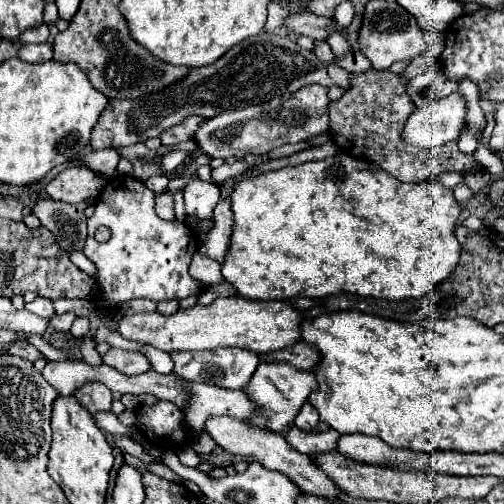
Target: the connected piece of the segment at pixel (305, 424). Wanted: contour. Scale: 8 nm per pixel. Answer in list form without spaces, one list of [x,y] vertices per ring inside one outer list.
[[[305,402],[305,406],[299,410],[299,414],[295,416],[295,422],[293,422],[299,430],[305,430],[305,432],[311,432],[317,428],[319,424],[319,414],[317,414],[317,408],[309,402]]]

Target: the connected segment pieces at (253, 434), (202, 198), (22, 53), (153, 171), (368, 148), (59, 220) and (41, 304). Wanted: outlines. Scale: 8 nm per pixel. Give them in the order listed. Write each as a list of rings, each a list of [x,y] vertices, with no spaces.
[[[229,416],[209,418],[205,422],[205,432],[209,432],[213,436],[215,444],[225,448],[225,450],[229,450],[233,454],[241,454],[241,456],[253,456],[267,470],[277,470],[277,472],[289,474],[289,478],[301,490],[305,490],[305,494],[313,494],[313,496],[327,498],[327,500],[339,500],[339,496],[341,496],[341,490],[337,490],[337,486],[333,486],[333,482],[329,482],[329,478],[325,478],[325,472],[319,470],[317,462],[313,462],[311,456],[293,450],[287,444],[287,440],[283,438],[283,434],[273,434],[269,430],[261,430],[261,428],[249,426],[247,422],[237,420],[237,418],[229,418]]]
[[[193,178],[185,188],[185,212],[199,220],[211,220],[213,208],[221,198],[221,190],[213,182],[203,182]]]
[[[25,44],[19,50],[19,58],[25,60],[25,62],[31,62],[31,64],[39,64],[39,62],[51,60],[53,50],[51,50],[49,44]]]
[[[133,144],[133,146],[125,146],[125,148],[115,148],[119,152],[121,158],[127,158],[135,172],[133,176],[137,180],[147,180],[151,176],[157,176],[157,174],[163,174],[163,168],[161,168],[161,160],[167,152],[175,150],[175,148],[169,148],[169,146],[161,146],[159,150],[149,150],[145,144]]]
[[[367,70],[353,74],[353,82],[349,82],[349,90],[343,94],[343,98],[329,104],[329,132],[335,146],[343,154],[375,162],[401,182],[423,182],[437,178],[443,172],[479,172],[479,164],[475,162],[473,154],[463,154],[455,140],[435,150],[415,148],[401,142],[401,128],[405,126],[407,116],[415,110],[415,104],[407,94],[407,86],[409,82],[405,82],[401,74],[393,74],[389,70]]]
[[[43,198],[35,204],[33,214],[41,220],[41,226],[51,230],[57,238],[57,244],[67,252],[83,250],[87,238],[87,220],[83,210],[85,202],[67,204],[51,198]]]
[[[36,298],[31,303],[25,304],[25,309],[29,309],[33,313],[42,314],[44,318],[52,318],[54,313],[53,303],[47,298]]]

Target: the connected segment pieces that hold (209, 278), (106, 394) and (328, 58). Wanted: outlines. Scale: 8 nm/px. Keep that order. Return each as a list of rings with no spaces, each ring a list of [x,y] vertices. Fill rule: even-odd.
[[[195,254],[193,262],[189,266],[189,274],[191,278],[195,278],[201,286],[209,288],[209,286],[217,286],[223,282],[221,276],[221,264],[203,256],[203,254]]]
[[[89,382],[85,384],[81,390],[75,392],[75,396],[79,398],[81,406],[85,406],[91,414],[97,412],[109,412],[111,404],[113,404],[113,394],[107,386],[99,384],[99,382]]]
[[[321,40],[321,42],[315,42],[315,48],[313,48],[313,52],[315,52],[315,56],[317,56],[319,60],[323,60],[325,64],[333,62],[333,52],[331,52],[331,48],[329,48],[329,44],[327,44],[325,40]]]

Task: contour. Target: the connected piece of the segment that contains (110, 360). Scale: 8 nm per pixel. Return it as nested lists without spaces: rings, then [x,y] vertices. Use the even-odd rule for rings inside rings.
[[[111,348],[103,356],[103,364],[113,366],[123,374],[143,374],[151,370],[151,362],[143,352],[131,352],[123,348]]]

